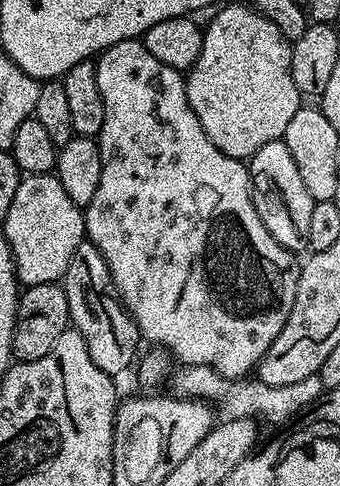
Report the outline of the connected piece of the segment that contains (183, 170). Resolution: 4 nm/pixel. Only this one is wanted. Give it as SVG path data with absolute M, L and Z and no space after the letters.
M140 39L118 41L118 45L101 51L95 64L98 93L102 93L106 117L102 117L98 136L102 177L94 197L83 208L87 242L93 243L102 253L110 273L120 275L124 259L126 265L132 265L128 259L134 259L136 235L146 235L140 243L154 241L148 233L148 215L154 215L156 223L162 223L166 231L190 231L190 235L200 235L202 243L188 267L178 301L172 307L176 317L174 325L156 337L156 345L173 360L181 359L181 364L213 367L221 380L239 381L255 372L274 337L282 333L290 309L294 309L300 276L297 256L278 245L278 241L270 237L270 229L262 225L262 217L258 217L258 209L252 200L252 182L247 166L222 153L222 149L206 137L202 121L198 121L194 109L190 109L188 84L181 72L170 69L170 65L162 65L162 61L158 61Z

